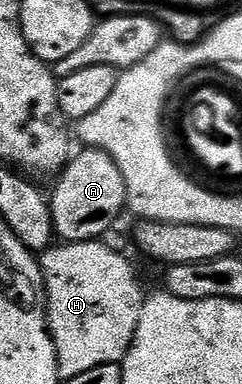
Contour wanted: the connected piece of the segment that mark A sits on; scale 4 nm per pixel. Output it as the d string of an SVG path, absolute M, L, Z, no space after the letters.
M82 149L62 168L57 176L54 192L49 192L50 212L54 222L54 234L62 243L98 241L118 219L121 211L127 210L126 182L120 165L112 161L107 151Z

